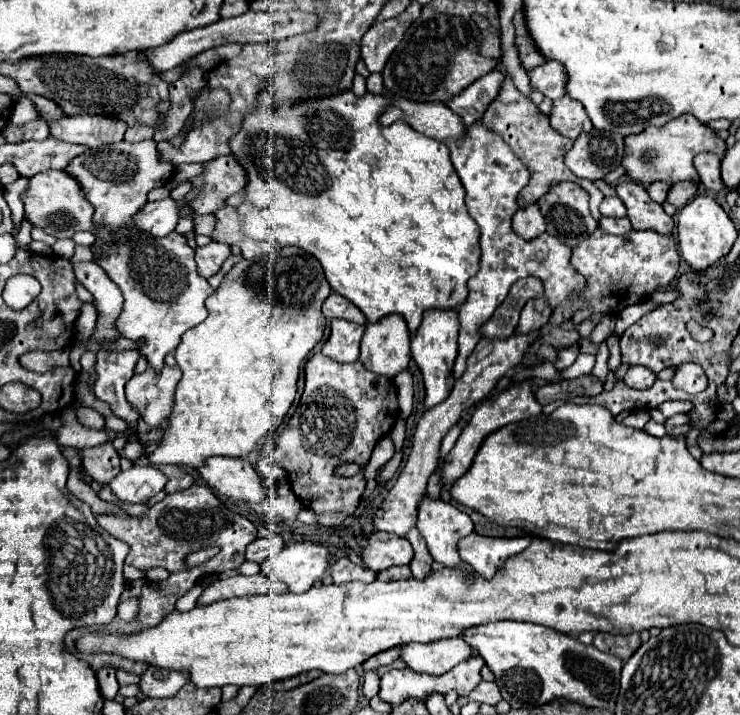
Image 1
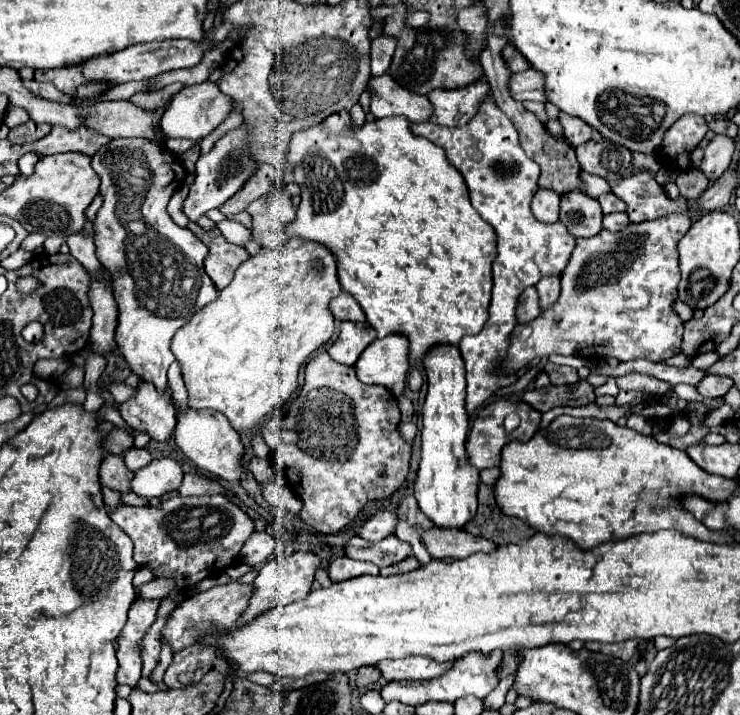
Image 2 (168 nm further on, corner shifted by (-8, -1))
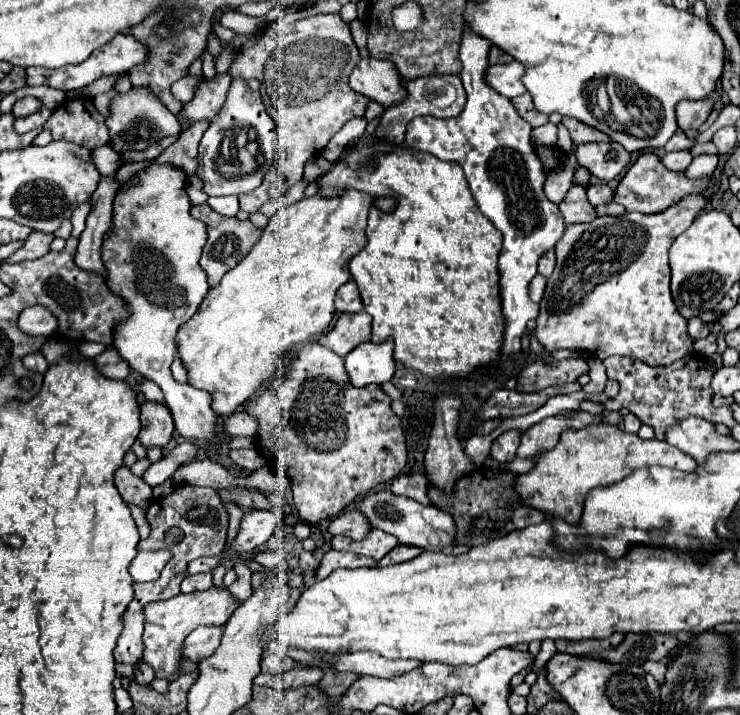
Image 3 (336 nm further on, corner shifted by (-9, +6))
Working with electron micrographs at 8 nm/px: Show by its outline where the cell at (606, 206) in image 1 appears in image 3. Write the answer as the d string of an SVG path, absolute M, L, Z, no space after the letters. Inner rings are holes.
M595 184L595 186L587 188L587 198L593 206L609 204L613 200L613 190L607 184Z

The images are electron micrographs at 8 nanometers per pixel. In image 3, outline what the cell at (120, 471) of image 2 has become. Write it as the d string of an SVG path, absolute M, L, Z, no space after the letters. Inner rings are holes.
M123 466L123 468L117 470L117 474L115 474L115 486L117 486L121 498L127 504L135 504L141 510L147 510L147 506L151 504L151 498L153 498L151 486L147 486L143 482L143 478L133 476L127 466Z

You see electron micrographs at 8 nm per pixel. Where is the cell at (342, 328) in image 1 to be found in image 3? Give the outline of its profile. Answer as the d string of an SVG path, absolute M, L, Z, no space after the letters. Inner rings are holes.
M367 312L357 314L341 314L327 334L323 334L317 342L337 356L347 356L355 346L369 342L371 338L371 316Z

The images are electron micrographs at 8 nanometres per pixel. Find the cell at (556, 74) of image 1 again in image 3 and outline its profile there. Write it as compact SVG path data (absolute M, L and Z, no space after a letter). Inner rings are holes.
M517 60L507 62L507 64L495 64L489 66L485 72L485 82L499 92L505 98L515 98L519 94L525 94L525 86L521 84L521 64L517 64Z

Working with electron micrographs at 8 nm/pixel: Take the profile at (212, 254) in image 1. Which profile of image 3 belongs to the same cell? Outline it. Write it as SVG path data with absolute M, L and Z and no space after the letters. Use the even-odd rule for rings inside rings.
M199 204L191 208L191 214L199 220L203 220L207 224L207 234L209 240L203 246L203 256L201 256L201 266L209 276L209 286L217 286L219 280L223 278L225 272L229 272L231 268L235 268L245 254L249 252L249 248L253 248L253 244L261 238L263 228L257 228L253 222L249 220L239 220L239 218L227 218L223 214L217 214L209 204Z

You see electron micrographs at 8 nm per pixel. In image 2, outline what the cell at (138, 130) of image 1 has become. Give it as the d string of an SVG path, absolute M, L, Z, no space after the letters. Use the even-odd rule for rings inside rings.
M172 83L172 85L166 85L158 91L152 91L152 93L138 93L138 95L132 95L132 103L138 105L140 109L146 109L146 111L156 111L160 109L164 103L168 103L168 99L172 95L176 95L178 91L182 89L180 83Z

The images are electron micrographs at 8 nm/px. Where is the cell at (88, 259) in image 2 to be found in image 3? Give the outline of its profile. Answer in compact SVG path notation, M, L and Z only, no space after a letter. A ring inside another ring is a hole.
M91 200L79 204L79 206L73 210L73 216L71 216L73 232L71 232L71 236L81 236L81 232L85 230L85 220L87 220L89 210L91 210Z

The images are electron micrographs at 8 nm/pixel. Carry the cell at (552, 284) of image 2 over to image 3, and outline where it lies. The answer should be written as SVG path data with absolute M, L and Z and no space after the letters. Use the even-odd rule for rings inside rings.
M549 250L549 252L545 252L545 254L541 256L541 260L539 260L539 274L551 276L553 268L555 268L555 252Z

